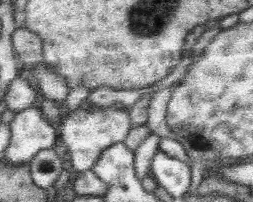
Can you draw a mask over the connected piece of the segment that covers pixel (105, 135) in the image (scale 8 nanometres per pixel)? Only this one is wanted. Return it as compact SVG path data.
M83 104L73 112L66 112L58 122L60 134L72 157L72 167L78 174L94 170L101 155L113 145L125 143L134 129L132 114L123 111L119 105L107 108L97 108Z

